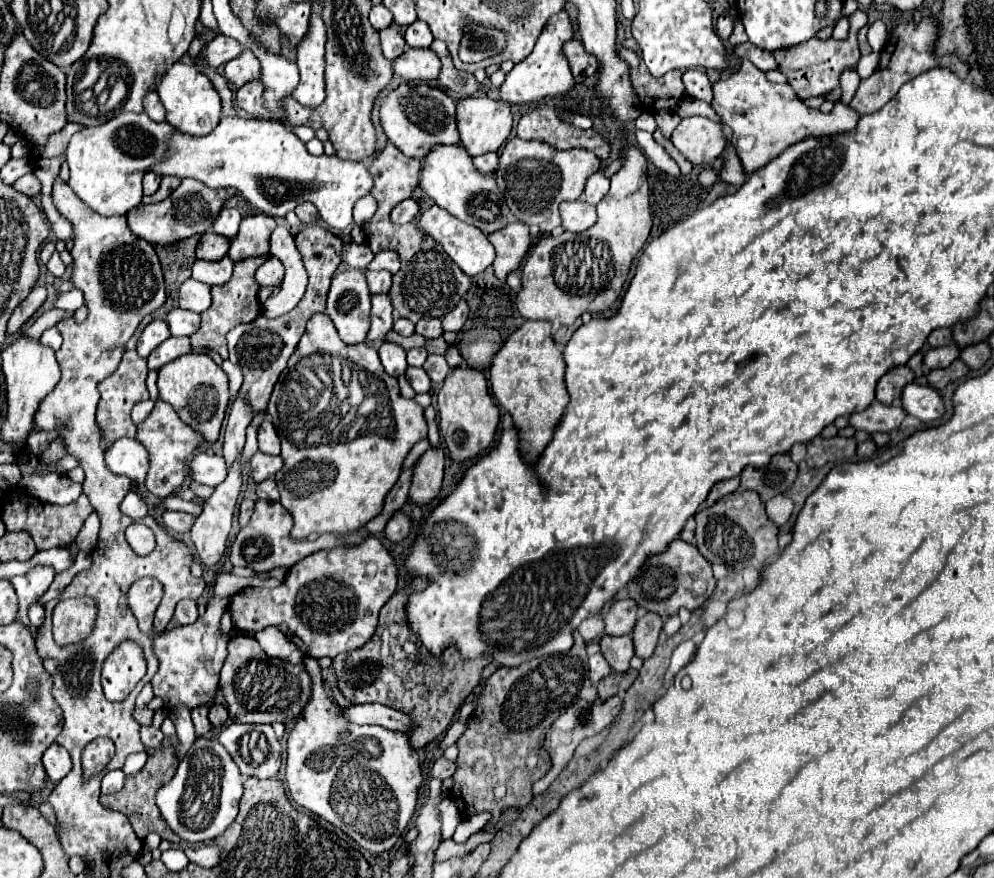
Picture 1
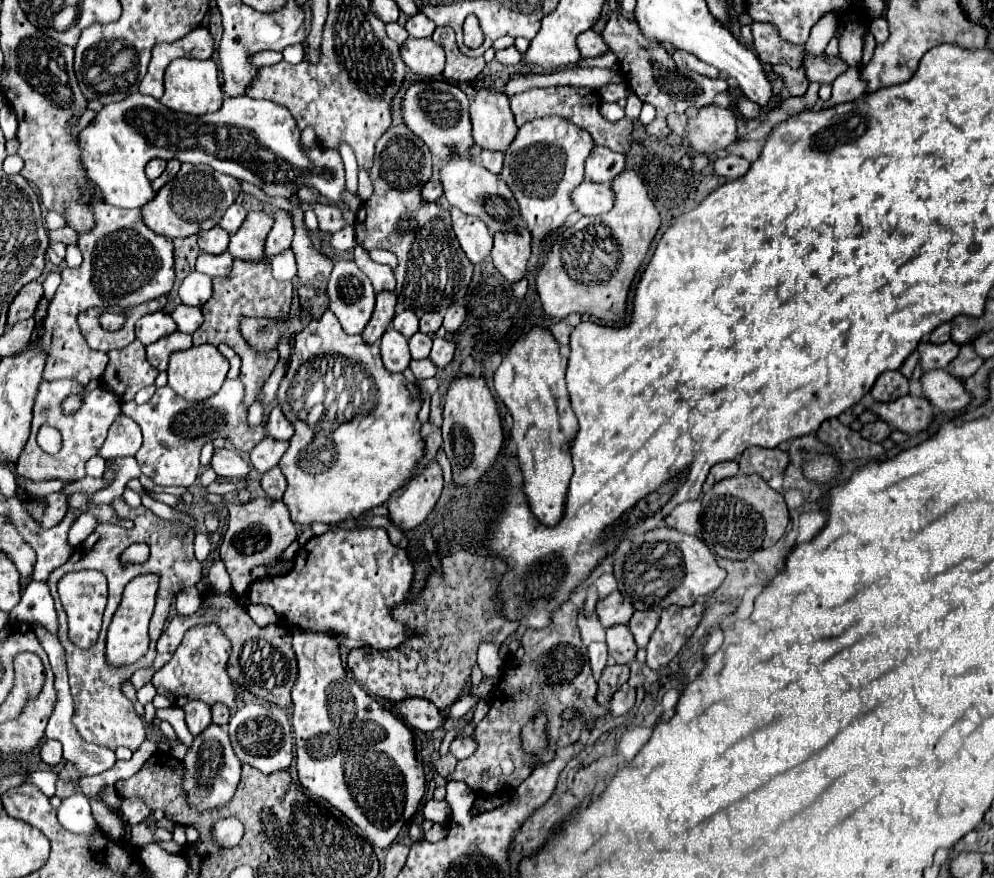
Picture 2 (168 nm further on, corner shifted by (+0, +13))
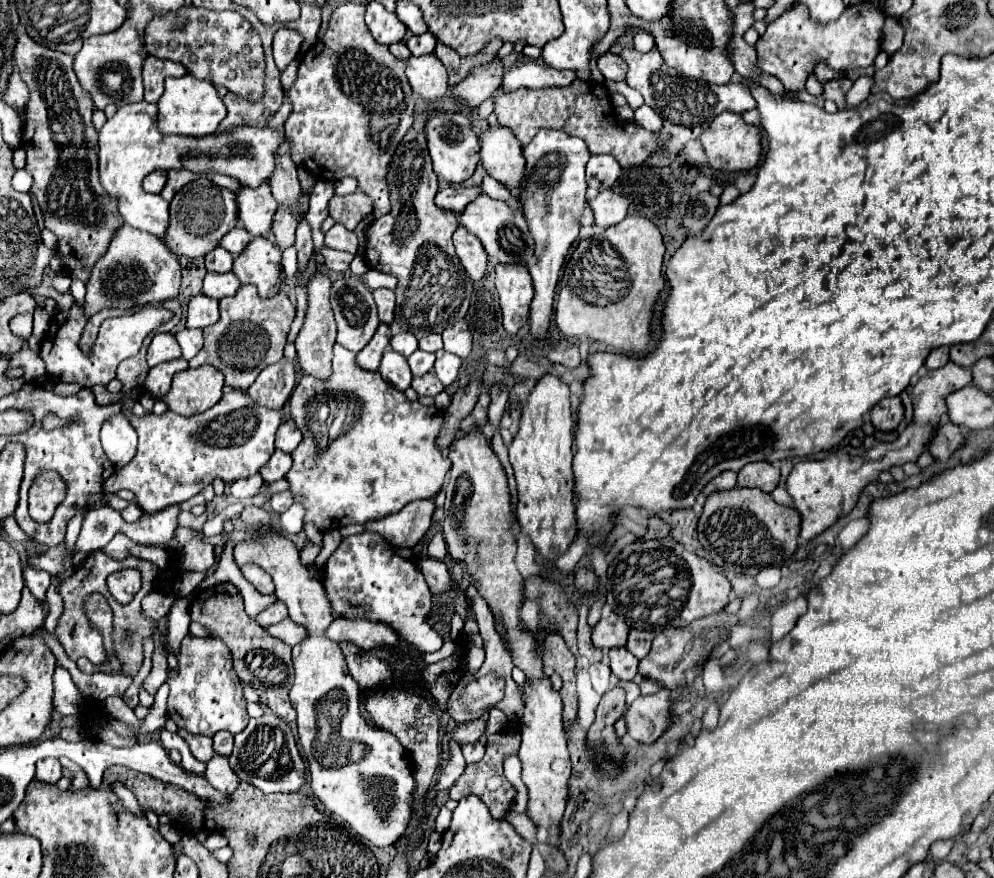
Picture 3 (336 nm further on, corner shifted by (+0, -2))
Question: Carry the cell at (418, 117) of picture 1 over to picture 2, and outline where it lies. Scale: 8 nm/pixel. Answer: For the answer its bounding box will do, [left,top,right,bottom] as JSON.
[402,79,474,159]

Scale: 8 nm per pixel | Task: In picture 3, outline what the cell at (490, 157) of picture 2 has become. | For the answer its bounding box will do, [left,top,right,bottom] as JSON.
[482,176,510,200]

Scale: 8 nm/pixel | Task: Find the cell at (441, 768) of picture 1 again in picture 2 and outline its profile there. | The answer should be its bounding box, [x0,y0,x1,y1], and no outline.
[450,737,476,759]

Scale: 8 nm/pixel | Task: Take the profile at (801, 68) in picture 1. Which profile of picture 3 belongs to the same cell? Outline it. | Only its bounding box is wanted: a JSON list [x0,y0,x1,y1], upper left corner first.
[824,78,852,110]

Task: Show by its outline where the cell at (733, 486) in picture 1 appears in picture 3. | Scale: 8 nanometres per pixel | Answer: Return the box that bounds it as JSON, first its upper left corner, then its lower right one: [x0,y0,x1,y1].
[704,472,736,496]

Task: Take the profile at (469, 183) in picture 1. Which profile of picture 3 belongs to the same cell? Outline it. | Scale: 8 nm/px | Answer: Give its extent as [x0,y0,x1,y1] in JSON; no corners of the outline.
[460,194,536,268]

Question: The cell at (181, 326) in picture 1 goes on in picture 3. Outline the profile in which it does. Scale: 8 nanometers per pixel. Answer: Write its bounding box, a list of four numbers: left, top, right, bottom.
[176,328,202,362]

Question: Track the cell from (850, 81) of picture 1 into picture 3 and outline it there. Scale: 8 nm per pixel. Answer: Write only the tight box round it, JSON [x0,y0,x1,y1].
[756,2,886,92]

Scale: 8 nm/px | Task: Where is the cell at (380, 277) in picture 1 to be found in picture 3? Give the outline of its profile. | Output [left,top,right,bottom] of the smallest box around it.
[374,288,394,324]

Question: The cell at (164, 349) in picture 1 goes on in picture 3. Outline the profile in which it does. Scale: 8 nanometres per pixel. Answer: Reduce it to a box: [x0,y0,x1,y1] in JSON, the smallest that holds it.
[144,358,188,398]

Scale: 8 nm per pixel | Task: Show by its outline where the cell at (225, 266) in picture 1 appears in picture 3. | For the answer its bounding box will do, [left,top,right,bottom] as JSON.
[202,272,240,300]

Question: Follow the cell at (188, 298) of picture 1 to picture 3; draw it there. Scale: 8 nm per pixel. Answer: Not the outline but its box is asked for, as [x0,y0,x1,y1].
[186,296,218,328]

